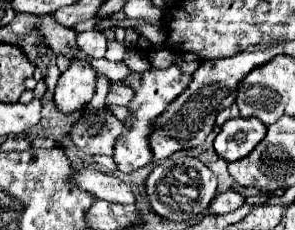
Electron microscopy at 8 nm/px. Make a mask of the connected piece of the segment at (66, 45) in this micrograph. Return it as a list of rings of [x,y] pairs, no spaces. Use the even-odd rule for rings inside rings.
[[[42,16],[42,26],[38,26],[38,32],[48,42],[48,46],[54,48],[56,56],[64,56],[68,60],[76,58],[78,44],[74,30],[60,26],[52,16]]]

